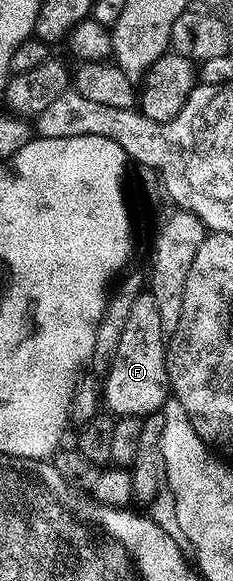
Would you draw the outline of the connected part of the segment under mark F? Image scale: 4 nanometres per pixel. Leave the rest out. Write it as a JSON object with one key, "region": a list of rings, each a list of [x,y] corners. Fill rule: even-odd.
{"region":[[[150,290],[140,291],[133,302],[133,311],[125,322],[125,331],[121,333],[121,343],[111,363],[111,369],[105,373],[101,384],[101,400],[106,411],[116,417],[147,417],[162,409],[169,399],[171,379],[167,377],[167,349],[165,333],[161,326],[161,314],[157,302]]]}

